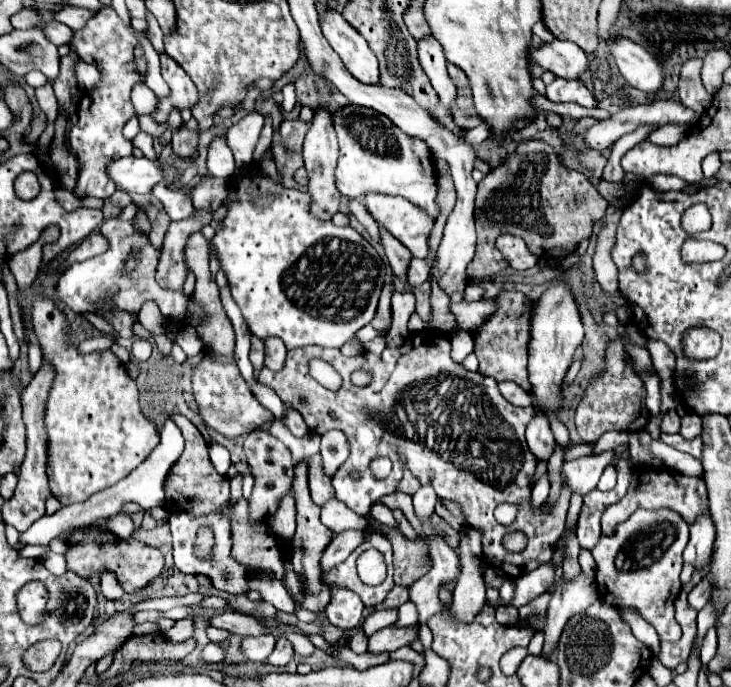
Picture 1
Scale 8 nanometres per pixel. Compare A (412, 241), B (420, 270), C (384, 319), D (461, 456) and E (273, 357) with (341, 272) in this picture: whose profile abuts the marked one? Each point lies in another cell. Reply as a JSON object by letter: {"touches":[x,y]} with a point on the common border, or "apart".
{"A":"apart","B":"apart","C":{"touches":[378,303]},"D":{"touches":[314,344]},"E":{"touches":[280,338]}}

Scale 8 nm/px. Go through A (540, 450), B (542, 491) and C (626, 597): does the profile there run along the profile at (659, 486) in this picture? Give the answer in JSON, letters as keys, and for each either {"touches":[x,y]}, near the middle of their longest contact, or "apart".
{"A":"apart","B":"apart","C":{"touches":[650,508]}}

